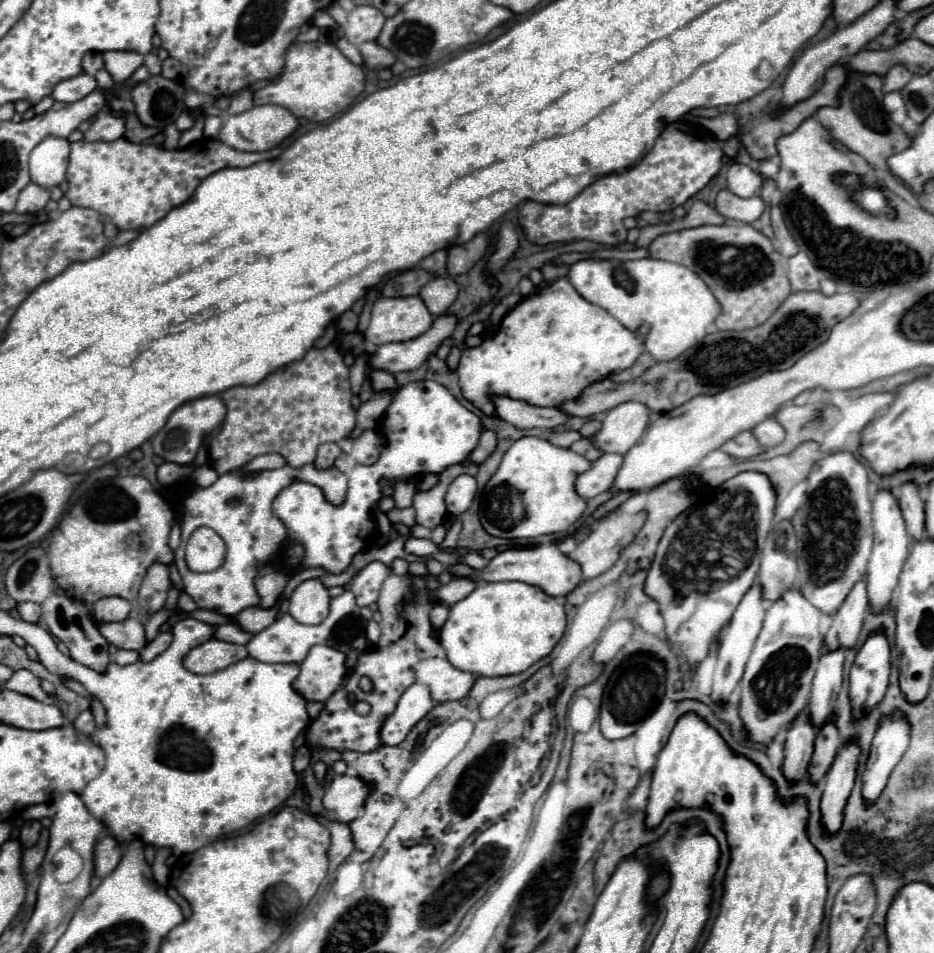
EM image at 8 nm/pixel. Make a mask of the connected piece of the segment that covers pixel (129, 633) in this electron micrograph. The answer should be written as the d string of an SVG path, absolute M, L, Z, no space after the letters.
M128 617L126 621L120 621L120 623L98 625L98 631L102 633L102 637L106 637L108 643L116 645L118 649L140 651L146 645L144 625L134 617Z

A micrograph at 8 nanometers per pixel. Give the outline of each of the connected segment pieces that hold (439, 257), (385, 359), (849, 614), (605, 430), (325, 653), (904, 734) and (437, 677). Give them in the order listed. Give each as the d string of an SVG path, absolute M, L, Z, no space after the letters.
M440 249L438 253L432 253L432 255L426 257L420 265L422 265L424 269L436 273L436 275L446 275L446 251Z
M452 313L436 317L432 321L432 327L426 333L422 333L422 337L416 337L414 341L400 341L376 347L376 351L370 355L370 365L374 369L384 369L390 373L414 371L430 355L436 353L440 343L454 333L456 325L458 317Z
M860 581L854 585L846 601L840 605L838 613L832 617L832 627L824 635L824 649L854 649L866 613L868 613L866 583Z
M638 401L616 405L606 413L602 429L592 437L592 441L604 453L624 455L644 435L650 421L650 413L652 411Z
M314 645L300 663L300 673L292 687L306 701L324 703L340 687L344 675L344 653L328 645Z
M894 713L890 719L882 719L874 735L870 757L862 773L862 797L866 805L872 805L882 795L892 769L902 759L908 741L910 727L900 713Z
M424 659L416 669L416 681L428 685L436 703L444 703L466 697L476 677L452 667L448 659Z

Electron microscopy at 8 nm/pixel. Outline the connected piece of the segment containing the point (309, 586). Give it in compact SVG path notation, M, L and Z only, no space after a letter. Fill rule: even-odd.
M308 579L302 581L292 597L290 597L290 609L288 613L304 625L318 625L326 619L330 607L330 595L324 587L322 579Z

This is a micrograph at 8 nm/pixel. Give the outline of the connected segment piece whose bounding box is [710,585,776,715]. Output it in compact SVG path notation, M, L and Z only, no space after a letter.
M754 585L746 595L744 595L744 599L740 601L740 605L736 607L736 611L734 611L734 615L732 615L732 619L730 619L730 625L728 625L728 631L726 631L726 635L724 635L724 639L720 641L720 647L718 647L718 661L716 661L716 671L714 671L714 683L712 683L712 693L710 693L710 697L712 697L712 701L714 703L726 703L729 702L732 698L736 703L739 704L739 715L740 715L740 681L742 681L742 677L744 677L744 671L746 671L746 663L748 663L748 655L752 655L752 649L754 649L754 643L756 643L756 637L760 635L760 631L762 631L762 623L764 623L764 617L766 617L766 611L770 609L770 605L772 603L776 603L776 601L764 601L762 599L762 593L760 593L760 587L758 585Z

